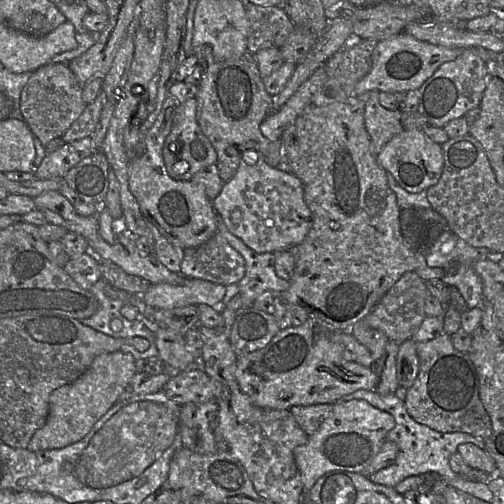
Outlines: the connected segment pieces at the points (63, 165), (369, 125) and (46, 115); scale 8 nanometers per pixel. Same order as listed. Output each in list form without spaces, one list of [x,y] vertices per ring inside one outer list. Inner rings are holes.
[[[91,136],[67,142],[57,150],[46,153],[34,172],[35,177],[40,180],[63,179],[71,168],[95,151]]]
[[[378,91],[357,96],[365,105],[365,127],[370,137],[371,152],[378,156],[383,147],[404,131],[400,110],[391,111],[379,103]]]
[[[61,62],[49,63],[33,71],[22,88],[19,109],[25,123],[43,146],[61,137],[82,114],[87,105],[82,98],[82,89],[68,65]]]

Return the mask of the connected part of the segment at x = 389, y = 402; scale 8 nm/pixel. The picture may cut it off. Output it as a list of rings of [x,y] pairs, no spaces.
[[[357,390],[343,396],[341,400],[348,401],[353,399],[366,400],[372,406],[390,413],[395,420],[395,426],[386,435],[386,440],[397,444],[398,454],[390,466],[377,471],[369,477],[372,482],[394,488],[399,482],[409,476],[418,476],[426,472],[437,472],[446,479],[449,487],[454,487],[484,501],[492,502],[493,493],[488,487],[488,483],[468,481],[453,472],[449,465],[451,455],[457,452],[460,444],[472,443],[484,449],[484,439],[464,432],[442,433],[420,424],[408,414],[404,401],[394,394],[380,395],[376,390]]]

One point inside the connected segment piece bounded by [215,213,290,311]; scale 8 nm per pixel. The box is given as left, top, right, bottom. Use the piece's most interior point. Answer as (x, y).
(260, 275)

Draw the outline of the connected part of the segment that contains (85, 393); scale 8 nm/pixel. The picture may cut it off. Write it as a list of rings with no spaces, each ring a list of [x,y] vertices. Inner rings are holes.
[[[123,352],[100,354],[73,383],[55,389],[49,397],[45,424],[32,435],[27,449],[33,452],[59,449],[84,438],[95,423],[121,400],[121,395],[136,373],[135,359]]]

